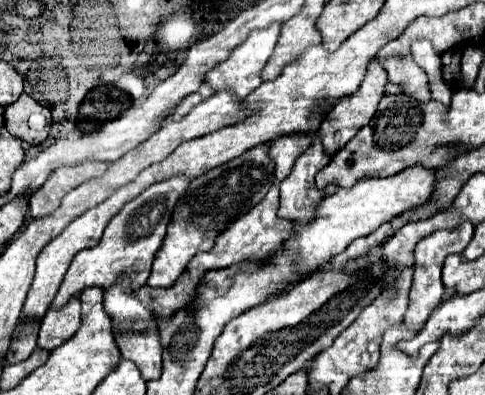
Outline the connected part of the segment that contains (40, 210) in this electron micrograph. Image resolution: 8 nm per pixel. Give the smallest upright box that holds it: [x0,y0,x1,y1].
[29,162,107,218]

